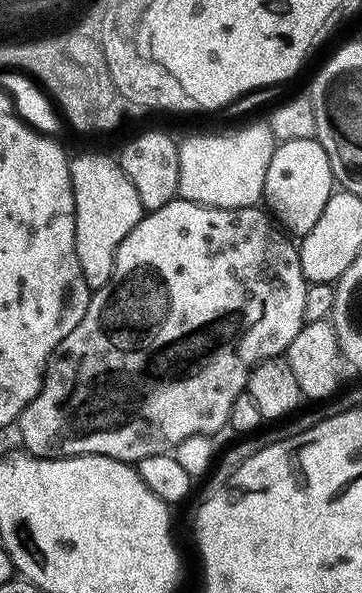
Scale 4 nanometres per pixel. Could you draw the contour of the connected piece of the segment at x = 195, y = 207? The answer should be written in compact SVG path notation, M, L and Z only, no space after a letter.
M175 198L160 206L160 210L146 212L128 238L120 242L112 266L112 278L108 278L104 286L93 289L84 318L80 318L76 330L68 334L34 401L18 416L16 429L22 435L21 447L36 456L110 456L114 460L137 462L169 453L193 435L221 433L221 428L229 425L233 403L246 391L254 369L266 360L277 360L289 353L292 342L306 323L304 294L307 287L304 270L300 270L298 244L279 227L273 215L261 207L209 208L191 200Z

